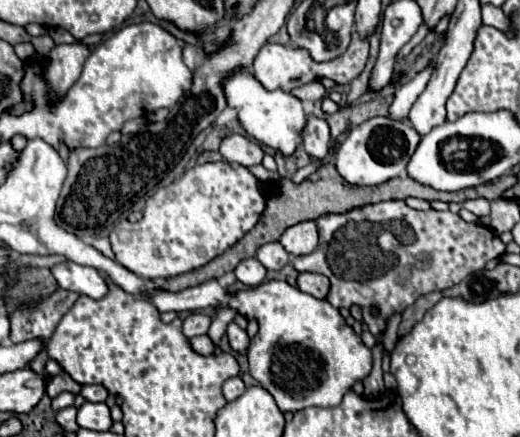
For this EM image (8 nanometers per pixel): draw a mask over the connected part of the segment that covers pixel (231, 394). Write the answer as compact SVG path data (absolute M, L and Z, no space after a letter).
M239 376L229 378L229 380L223 384L223 396L225 396L227 402L239 398L243 392L245 392L245 384L243 384L243 380L241 380Z

